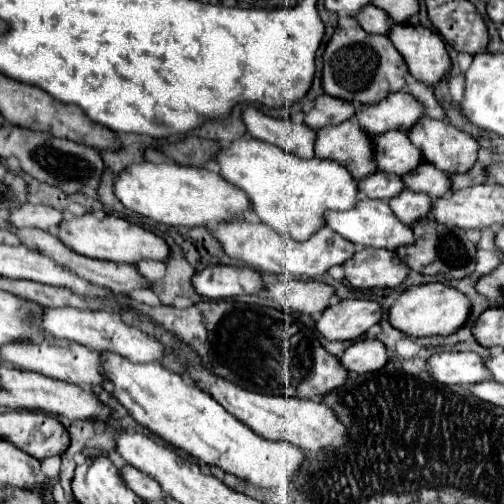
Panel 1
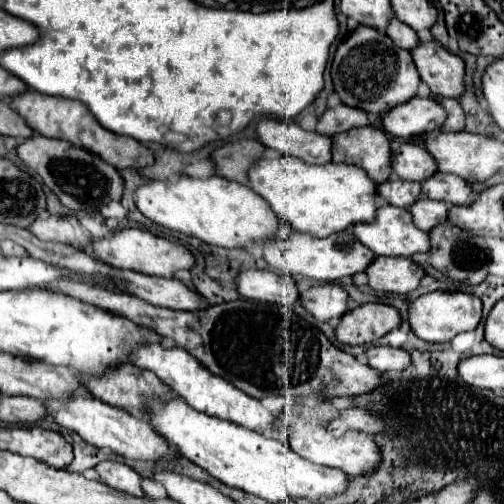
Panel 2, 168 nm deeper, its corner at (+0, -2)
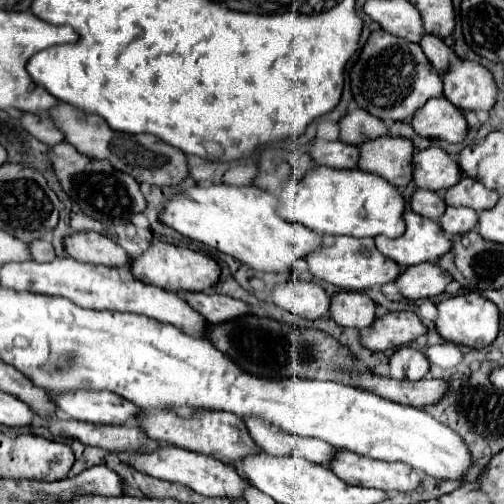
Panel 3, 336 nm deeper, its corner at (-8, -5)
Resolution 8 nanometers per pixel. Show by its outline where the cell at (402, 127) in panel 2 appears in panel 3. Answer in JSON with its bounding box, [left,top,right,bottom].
[412,97,468,143]

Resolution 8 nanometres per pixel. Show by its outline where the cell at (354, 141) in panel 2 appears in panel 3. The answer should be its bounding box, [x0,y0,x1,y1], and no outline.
[358,135,414,187]

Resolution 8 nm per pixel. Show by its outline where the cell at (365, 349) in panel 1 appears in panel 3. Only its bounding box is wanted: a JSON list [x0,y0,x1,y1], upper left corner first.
[390,347,430,381]

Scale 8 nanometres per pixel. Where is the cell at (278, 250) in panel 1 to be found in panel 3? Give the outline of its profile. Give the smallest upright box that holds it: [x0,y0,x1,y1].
[306,237,400,291]

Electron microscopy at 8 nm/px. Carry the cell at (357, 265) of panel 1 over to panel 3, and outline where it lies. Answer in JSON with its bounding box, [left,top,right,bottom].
[396,263,452,299]

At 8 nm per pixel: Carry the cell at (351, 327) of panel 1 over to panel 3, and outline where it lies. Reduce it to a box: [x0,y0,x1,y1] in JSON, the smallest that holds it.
[362,311,428,351]

